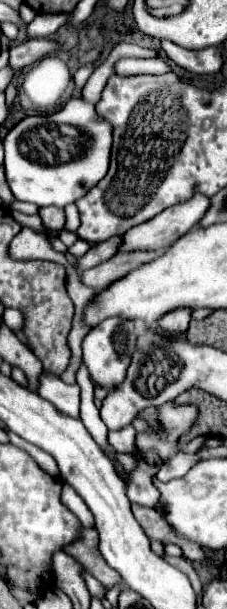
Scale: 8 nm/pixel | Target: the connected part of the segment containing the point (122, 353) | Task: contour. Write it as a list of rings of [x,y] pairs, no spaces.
[[[108,317],[98,327],[94,327],[82,341],[84,365],[88,367],[92,379],[100,387],[118,387],[126,377],[126,367],[130,365],[130,355],[136,347],[136,327],[134,321],[122,317]]]

